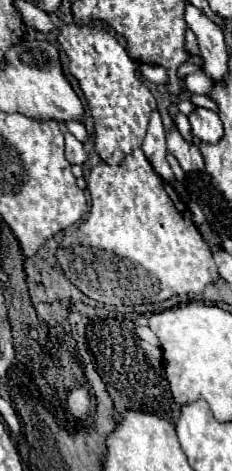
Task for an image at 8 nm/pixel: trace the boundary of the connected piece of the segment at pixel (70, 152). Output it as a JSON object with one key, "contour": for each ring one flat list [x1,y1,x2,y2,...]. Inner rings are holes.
{"contour":[[66,132,64,138,66,138,66,158,68,158,68,162,70,164,84,164,86,162,84,146,70,132]]}

